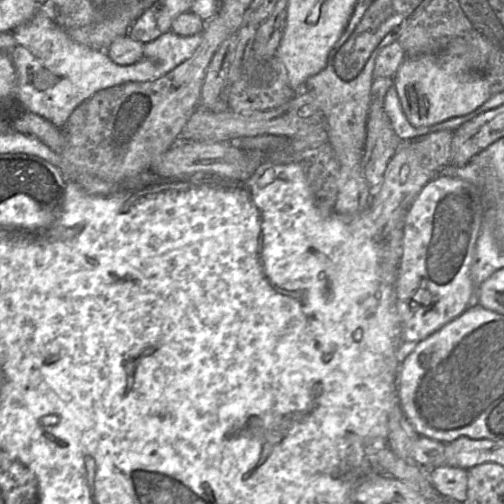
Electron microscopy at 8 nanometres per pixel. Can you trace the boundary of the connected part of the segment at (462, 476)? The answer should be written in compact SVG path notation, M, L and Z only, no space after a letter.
M438 466L429 470L429 479L434 488L444 497L460 502L467 496L468 472L452 466Z

